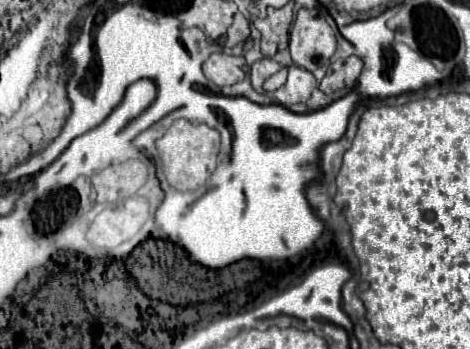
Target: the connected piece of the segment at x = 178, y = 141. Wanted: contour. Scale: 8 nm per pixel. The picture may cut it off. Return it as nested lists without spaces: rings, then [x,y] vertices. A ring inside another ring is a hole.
[[[175,120],[171,128],[157,140],[157,150],[163,160],[163,174],[177,190],[197,190],[217,168],[221,150],[221,134],[207,124],[191,124],[189,120]]]

